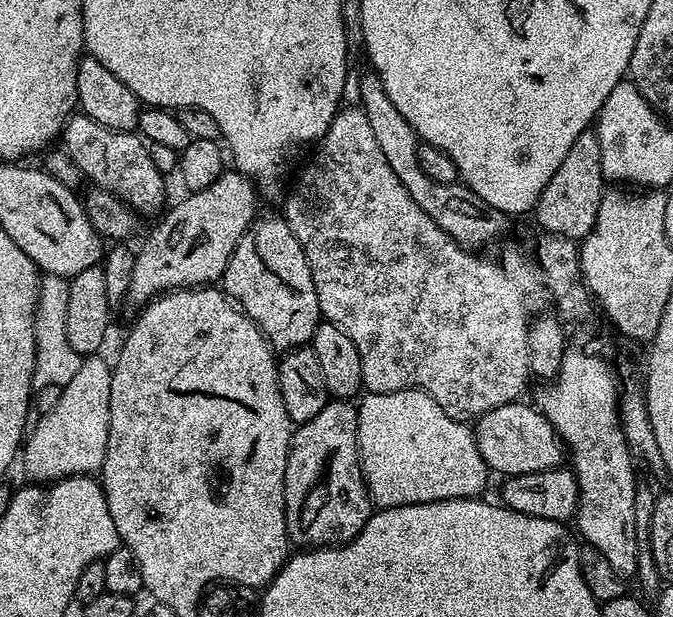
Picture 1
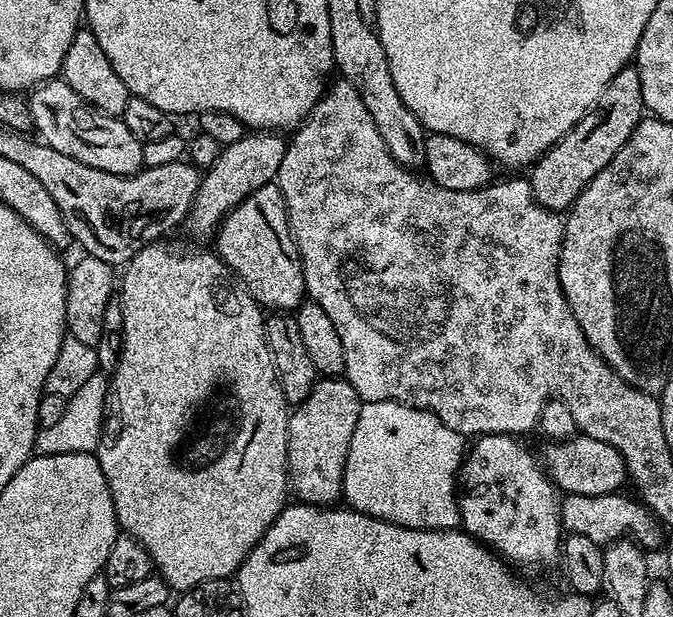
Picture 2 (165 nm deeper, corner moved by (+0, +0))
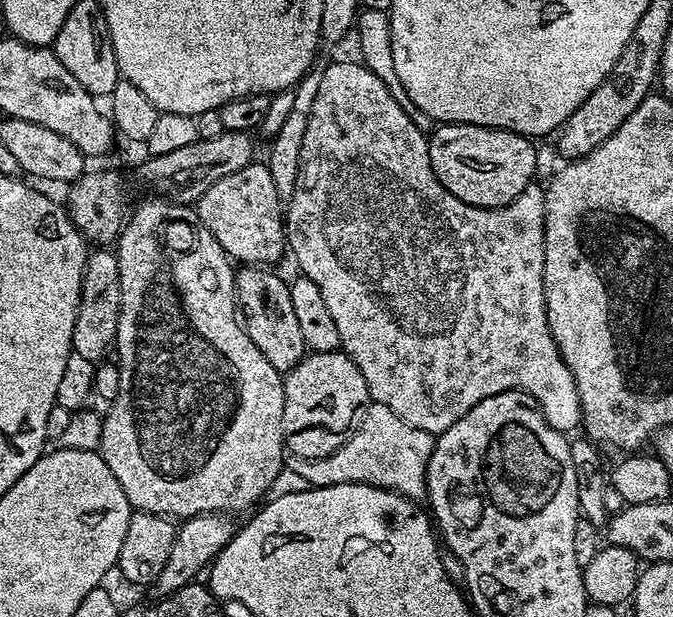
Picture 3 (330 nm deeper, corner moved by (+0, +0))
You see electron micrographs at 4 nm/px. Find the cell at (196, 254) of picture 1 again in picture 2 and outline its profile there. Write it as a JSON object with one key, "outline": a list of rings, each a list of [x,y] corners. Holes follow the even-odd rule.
{"outline":[[[256,130],[238,142],[221,147],[216,161],[201,175],[198,194],[188,211],[186,229],[190,235],[200,240],[215,237],[229,212],[233,212],[251,192],[275,181],[286,147],[285,137],[280,136],[283,135],[272,130]]]}

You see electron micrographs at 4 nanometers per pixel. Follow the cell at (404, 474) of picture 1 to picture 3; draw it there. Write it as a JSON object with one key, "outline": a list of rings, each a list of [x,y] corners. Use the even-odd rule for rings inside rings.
{"outline":[[[372,402],[369,403],[362,422],[358,422],[358,430],[354,430],[354,434],[345,444],[338,446],[338,450],[334,450],[334,454],[313,460],[292,456],[290,468],[292,464],[293,474],[301,480],[299,483],[310,488],[338,486],[339,484],[365,484],[366,486],[385,488],[391,492],[402,494],[407,500],[420,502],[425,499],[428,491],[428,463],[433,443],[433,433],[418,430],[414,426],[402,422],[402,418],[398,418],[398,414],[394,414],[394,410]]]}

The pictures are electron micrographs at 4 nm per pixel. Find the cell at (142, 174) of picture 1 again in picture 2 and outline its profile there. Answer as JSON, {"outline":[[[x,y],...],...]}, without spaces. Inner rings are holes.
{"outline":[[[63,78],[45,80],[31,89],[26,103],[32,115],[32,127],[35,135],[43,143],[48,144],[58,154],[66,154],[70,158],[78,158],[78,162],[86,162],[86,166],[94,166],[94,170],[106,170],[106,174],[132,176],[144,167],[142,150],[144,145],[130,130],[126,130],[123,119],[107,116],[92,108],[81,96],[74,94]]]}

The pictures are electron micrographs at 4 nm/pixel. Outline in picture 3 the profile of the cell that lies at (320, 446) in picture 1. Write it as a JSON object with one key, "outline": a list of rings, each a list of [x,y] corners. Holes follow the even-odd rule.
{"outline":[[[342,350],[308,352],[284,376],[282,430],[284,446],[292,456],[307,460],[326,458],[338,450],[358,430],[370,397],[362,370]]]}

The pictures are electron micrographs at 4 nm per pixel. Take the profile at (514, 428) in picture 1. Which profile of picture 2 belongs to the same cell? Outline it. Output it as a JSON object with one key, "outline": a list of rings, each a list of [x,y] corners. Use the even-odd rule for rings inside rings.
{"outline":[[[575,434],[552,445],[553,448],[546,449],[542,455],[542,464],[548,479],[565,493],[610,496],[619,493],[628,480],[628,467],[624,465],[622,454],[598,438]]]}

